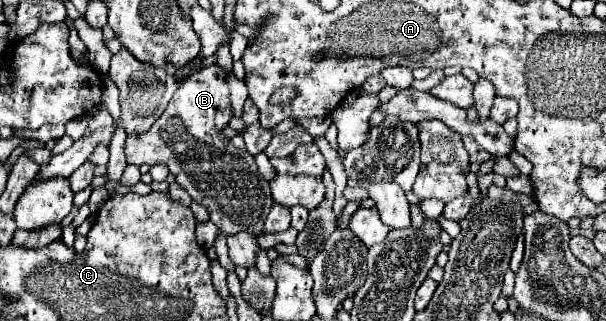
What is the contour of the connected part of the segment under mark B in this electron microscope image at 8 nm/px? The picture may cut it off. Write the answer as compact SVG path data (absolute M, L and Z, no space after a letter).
M218 64L206 66L200 72L180 82L180 88L172 96L168 108L146 132L126 138L126 146L124 146L126 162L134 166L166 164L170 174L192 196L192 200L210 208L210 220L226 236L232 236L238 232L250 232L258 236L262 234L266 214L270 212L270 206L272 206L270 182L258 174L254 156L234 156L238 150L230 144L230 140L226 140L222 132L230 120L232 120L232 106L230 106L230 88L226 84L226 72Z

